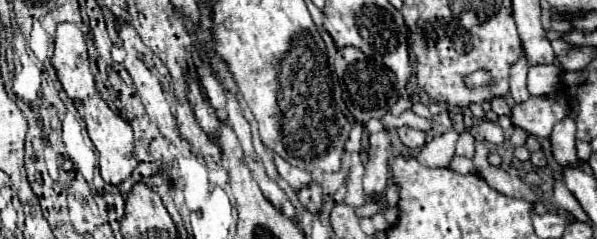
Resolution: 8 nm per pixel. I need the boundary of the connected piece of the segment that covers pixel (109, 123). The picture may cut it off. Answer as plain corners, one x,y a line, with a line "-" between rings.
59,23
57,25
55,55
53,55
51,63
57,71
57,77
65,89
65,93
73,99
79,115
83,117
93,145
99,151
103,181
107,181
111,185
123,183
137,167
137,159
133,153
133,129
125,119
121,119
117,113
113,113
109,109
109,105
101,99
101,95
95,87
95,77
93,77
91,67
89,67
87,43
85,43
85,37
77,25
73,25
73,23

